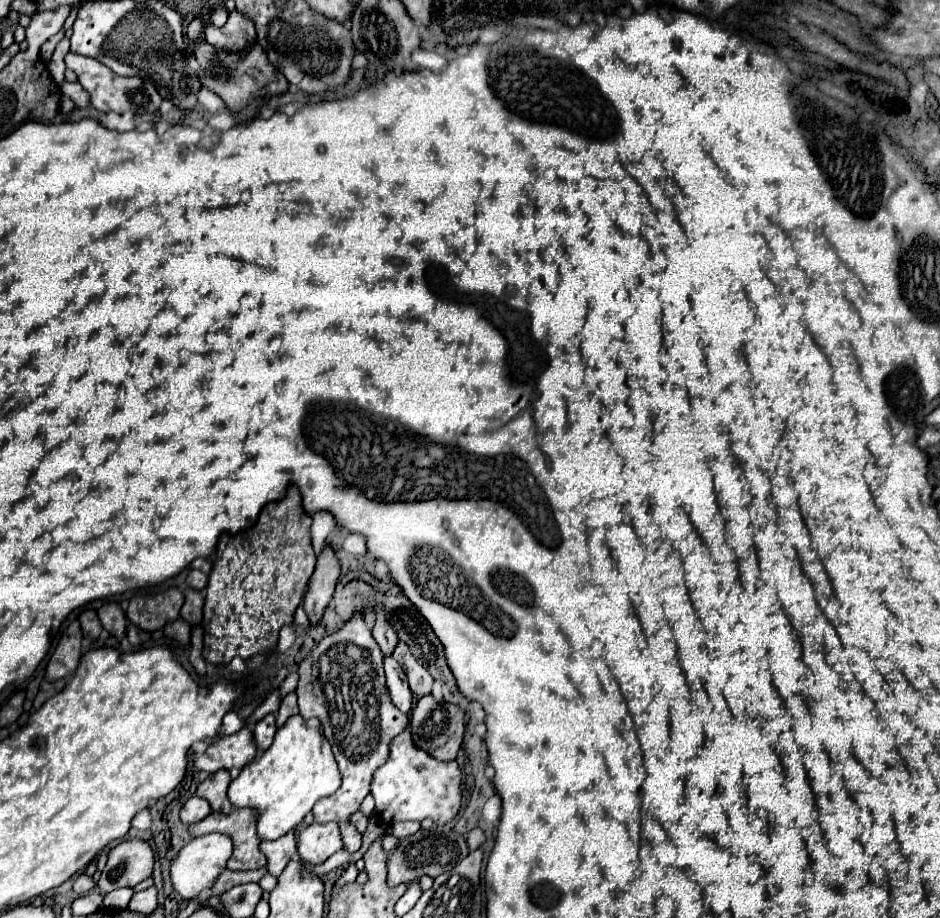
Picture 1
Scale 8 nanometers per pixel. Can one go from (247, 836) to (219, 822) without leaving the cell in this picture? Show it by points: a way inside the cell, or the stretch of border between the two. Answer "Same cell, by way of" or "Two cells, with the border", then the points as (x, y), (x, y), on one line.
Same cell, by way of (234, 828)

